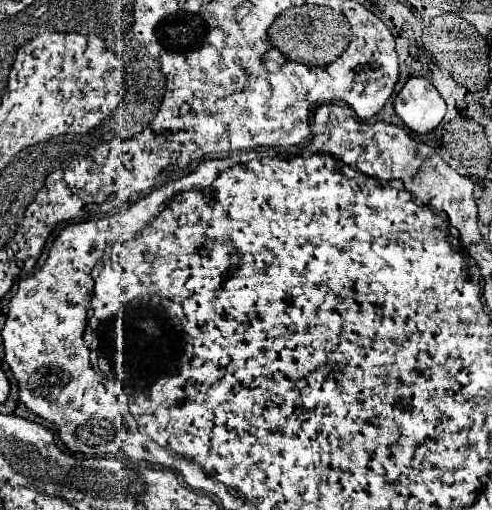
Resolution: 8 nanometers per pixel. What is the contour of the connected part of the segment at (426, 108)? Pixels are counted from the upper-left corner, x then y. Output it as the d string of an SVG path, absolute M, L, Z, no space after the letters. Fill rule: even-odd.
M411 77L395 97L395 113L413 133L431 133L445 117L445 101L425 77Z

